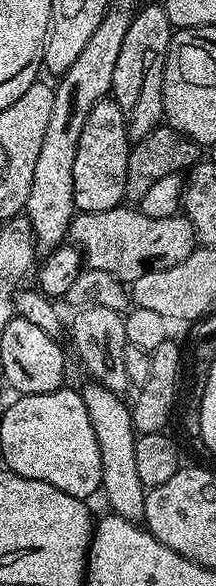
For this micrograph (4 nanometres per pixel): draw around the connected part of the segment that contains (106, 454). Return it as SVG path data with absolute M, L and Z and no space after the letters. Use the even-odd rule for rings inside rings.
M93 381L87 384L86 388L81 388L80 394L84 409L88 409L88 417L92 421L92 431L96 433L96 441L100 445L101 494L106 494L106 503L110 506L107 508L113 514L135 521L145 520L144 505L148 488L142 484L140 473L136 470L136 432L130 416L131 404L114 391L104 389L104 385Z

